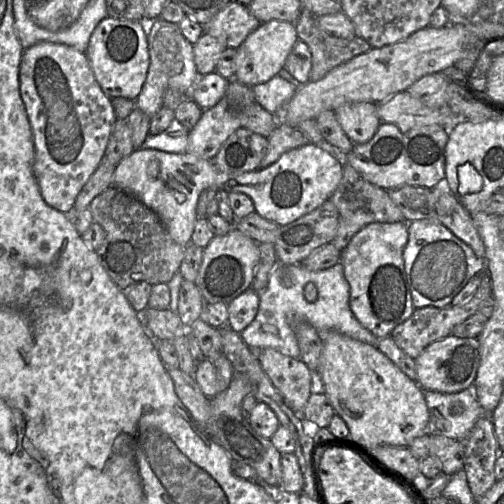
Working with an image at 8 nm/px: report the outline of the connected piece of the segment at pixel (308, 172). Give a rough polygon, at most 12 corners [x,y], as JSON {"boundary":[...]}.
{"boundary":[[313,143],[228,174],[191,153],[135,149],[112,184],[187,247],[207,189],[288,225],[330,199],[338,159]]}

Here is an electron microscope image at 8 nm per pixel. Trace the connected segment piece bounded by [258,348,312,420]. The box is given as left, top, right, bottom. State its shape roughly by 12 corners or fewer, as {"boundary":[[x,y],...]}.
{"boundary":[[258,351],[265,374],[299,417],[312,394],[299,358]]}

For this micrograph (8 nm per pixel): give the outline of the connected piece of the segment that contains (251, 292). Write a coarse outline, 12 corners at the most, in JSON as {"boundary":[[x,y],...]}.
{"boundary":[[251,287],[228,304],[227,327],[240,333],[255,319],[260,293]]}

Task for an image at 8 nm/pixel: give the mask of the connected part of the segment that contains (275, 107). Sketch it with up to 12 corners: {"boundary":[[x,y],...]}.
{"boundary":[[278,75],[252,87],[254,100],[281,111],[298,85]]}

